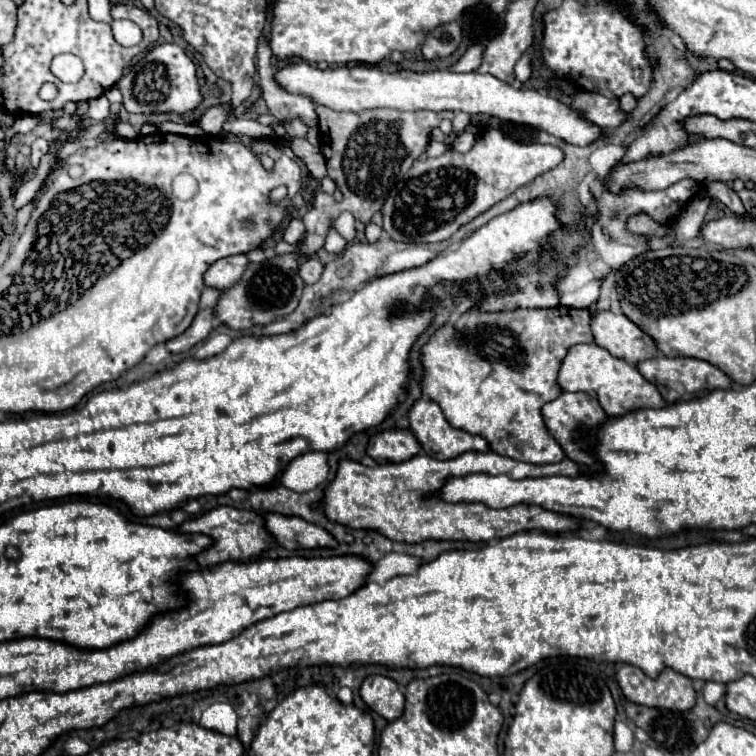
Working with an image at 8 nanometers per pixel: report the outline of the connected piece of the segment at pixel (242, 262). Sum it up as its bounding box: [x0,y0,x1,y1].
[204,255,250,291]

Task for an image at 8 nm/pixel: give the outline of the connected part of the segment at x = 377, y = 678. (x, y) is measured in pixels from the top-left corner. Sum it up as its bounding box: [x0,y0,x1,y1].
[360,675,404,721]

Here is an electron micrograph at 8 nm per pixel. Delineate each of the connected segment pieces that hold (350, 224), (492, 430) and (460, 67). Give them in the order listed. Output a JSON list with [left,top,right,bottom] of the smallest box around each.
[[334,213,356,243],[422,307,594,465],[452,43,482,73]]

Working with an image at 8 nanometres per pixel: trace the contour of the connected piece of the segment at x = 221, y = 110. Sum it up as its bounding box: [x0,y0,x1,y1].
[196,107,226,135]

